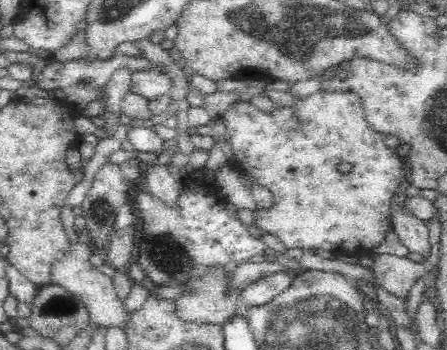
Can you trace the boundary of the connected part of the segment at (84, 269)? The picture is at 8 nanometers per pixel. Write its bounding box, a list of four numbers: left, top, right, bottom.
[51,239,132,332]

